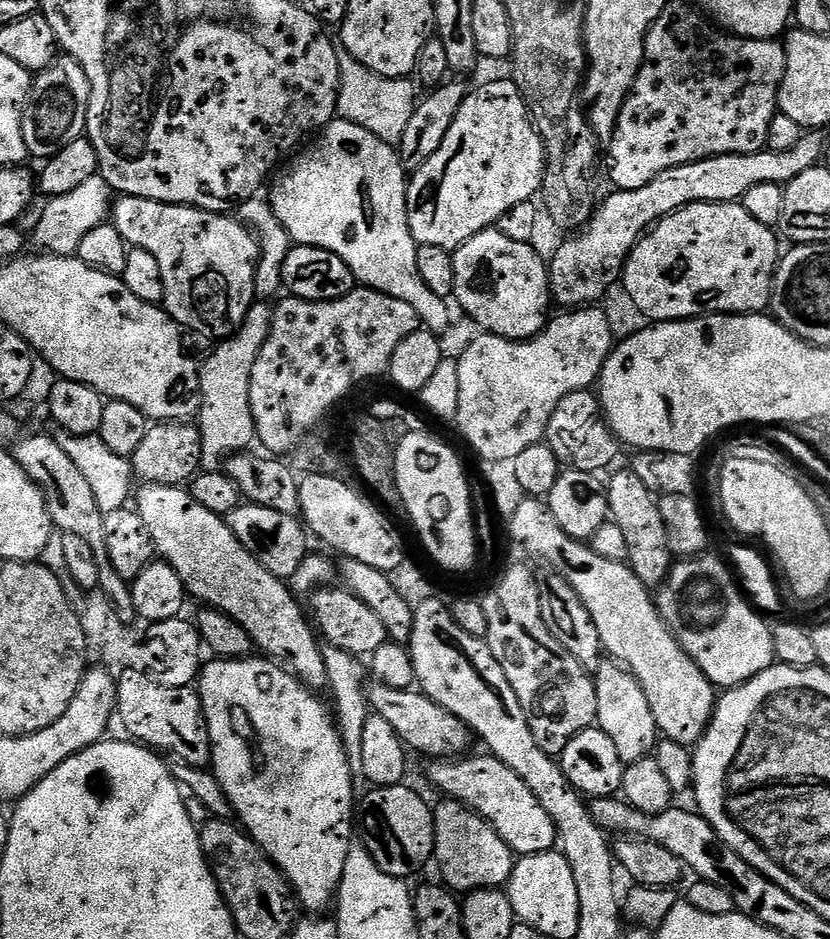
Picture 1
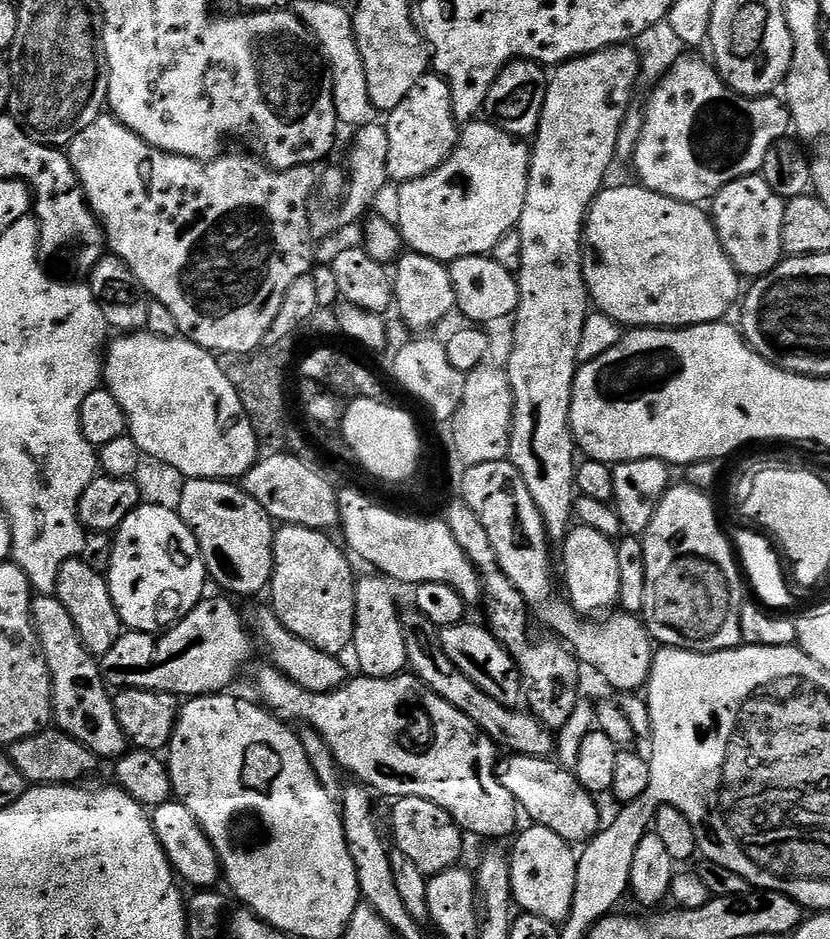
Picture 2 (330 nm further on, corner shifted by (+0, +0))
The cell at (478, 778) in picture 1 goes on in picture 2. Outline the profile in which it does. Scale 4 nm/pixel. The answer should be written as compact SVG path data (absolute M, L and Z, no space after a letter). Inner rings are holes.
M265 666L256 676L256 692L260 695L259 703L272 715L285 722L301 720L301 725L318 730L318 734L326 738L326 746L330 746L341 769L369 789L391 798L426 798L434 802L434 806L450 813L452 821L465 833L489 836L492 840L499 836L511 837L517 831L518 805L510 790L506 790L500 781L496 760L498 745L478 726L474 726L466 714L434 694L434 690L417 680L415 675L370 678L360 674L357 677L357 680L356 677L349 679L348 683L332 692L311 692L302 690L302 686L289 680L277 668Z

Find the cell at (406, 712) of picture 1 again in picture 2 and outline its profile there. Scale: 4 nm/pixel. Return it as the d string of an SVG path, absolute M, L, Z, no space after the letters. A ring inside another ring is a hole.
M220 596L201 600L186 618L159 634L125 631L113 648L99 657L105 685L112 690L145 688L169 692L181 698L227 693L240 667L252 656L254 637L245 617L243 620L231 604L233 601Z

